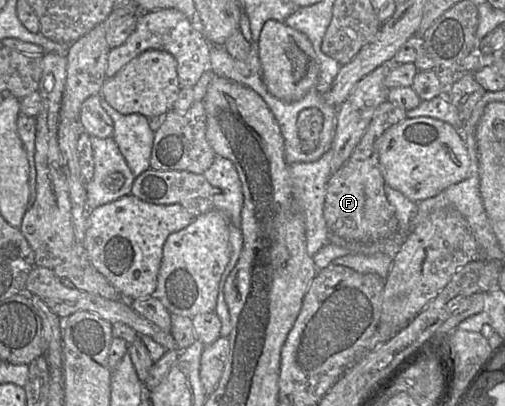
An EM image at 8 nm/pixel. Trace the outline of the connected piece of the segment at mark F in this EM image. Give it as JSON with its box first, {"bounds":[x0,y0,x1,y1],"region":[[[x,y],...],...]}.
{"bounds":[323,100,406,243],"region":[[[388,100],[381,103],[347,162],[332,173],[326,186],[323,215],[330,235],[345,240],[371,243],[391,236],[397,230],[393,206],[385,194],[385,181],[379,165],[379,139],[394,124],[406,118],[406,110]]]}

